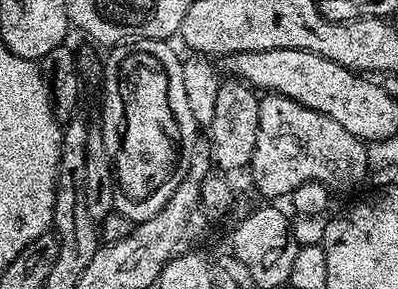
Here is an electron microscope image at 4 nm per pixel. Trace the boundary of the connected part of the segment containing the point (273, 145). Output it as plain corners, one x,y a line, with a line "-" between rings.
264,93
259,100
259,123
257,124
257,148
253,148
253,160
249,167
255,186
264,194
264,199
286,199
301,184
319,182
332,192
351,190
369,170
367,149
362,138
353,136
353,132
345,132
337,120
325,116
321,112
313,112
293,100
280,94

